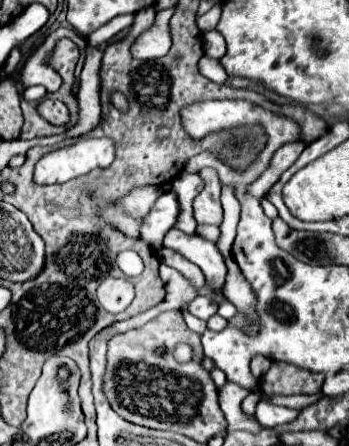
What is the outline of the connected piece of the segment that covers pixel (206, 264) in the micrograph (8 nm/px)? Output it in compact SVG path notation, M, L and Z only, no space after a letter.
M171 230L171 232L167 232L163 246L181 252L189 262L197 264L205 274L207 286L213 292L223 296L227 266L225 266L225 258L221 256L219 248L213 242L201 238L199 234L189 236L189 234L183 234L181 230Z

